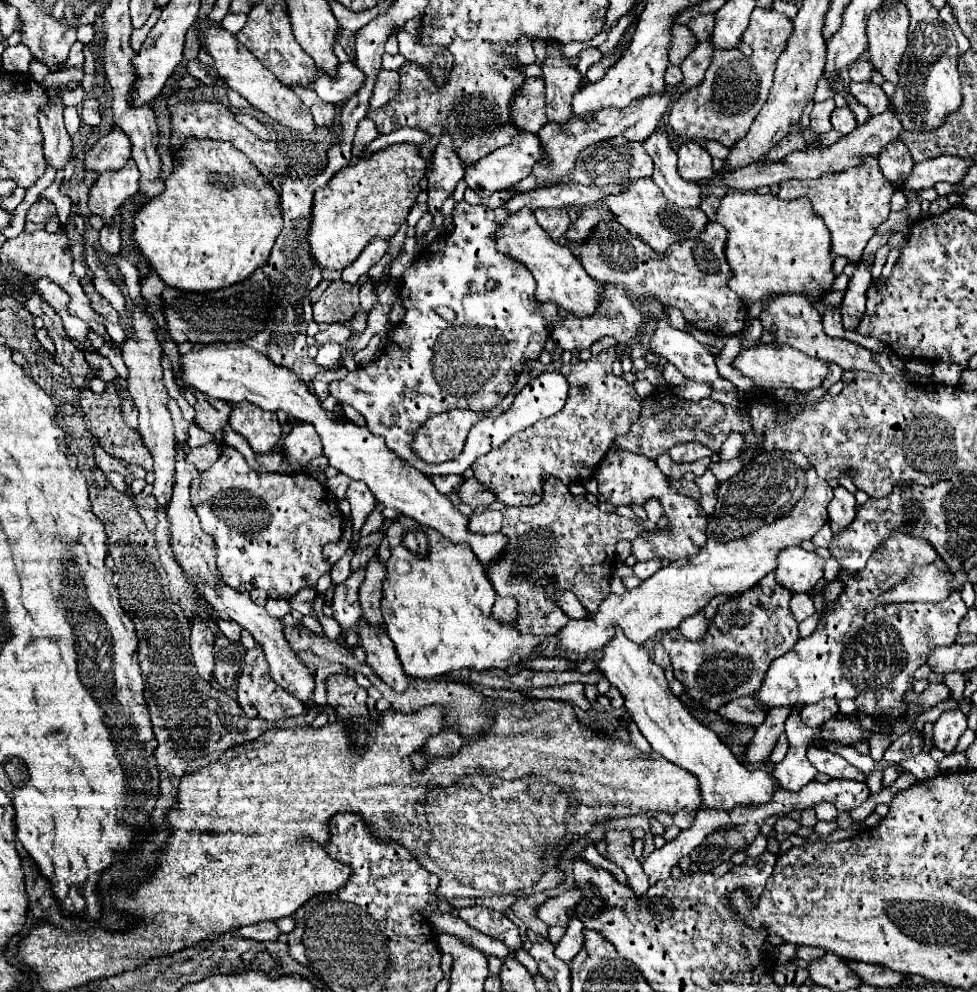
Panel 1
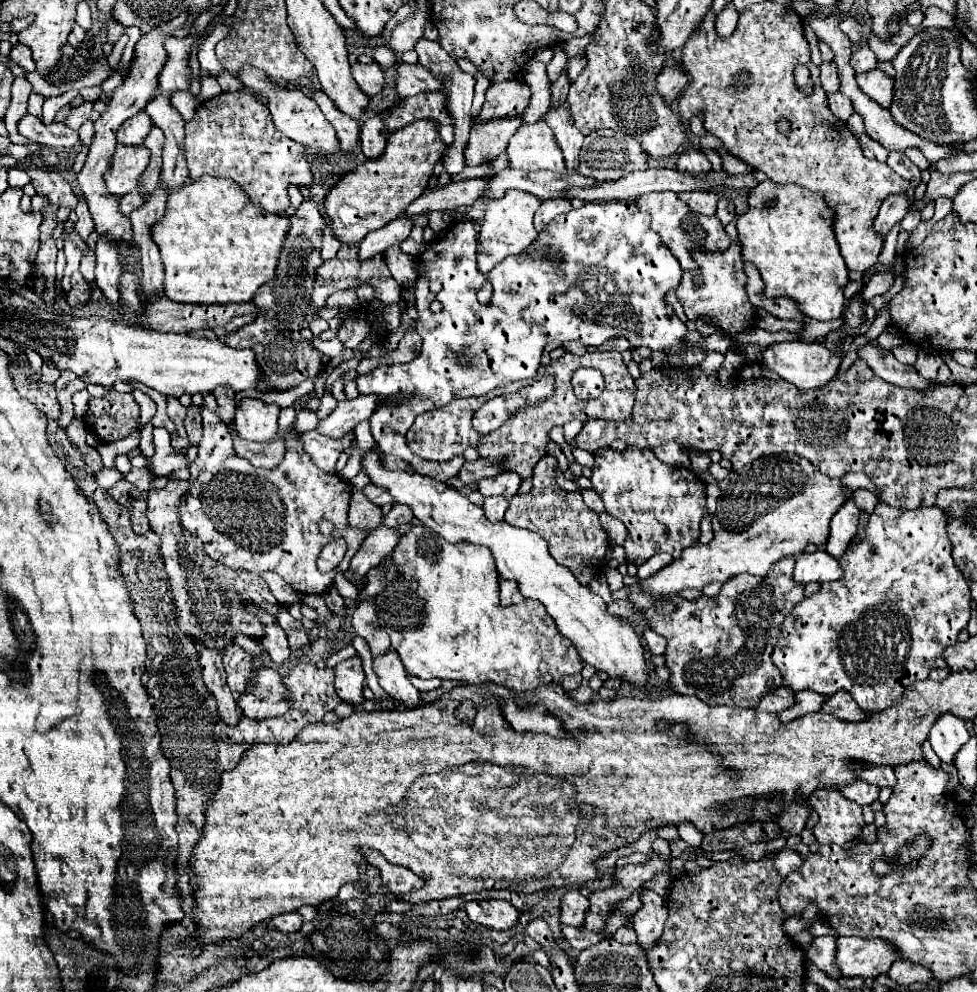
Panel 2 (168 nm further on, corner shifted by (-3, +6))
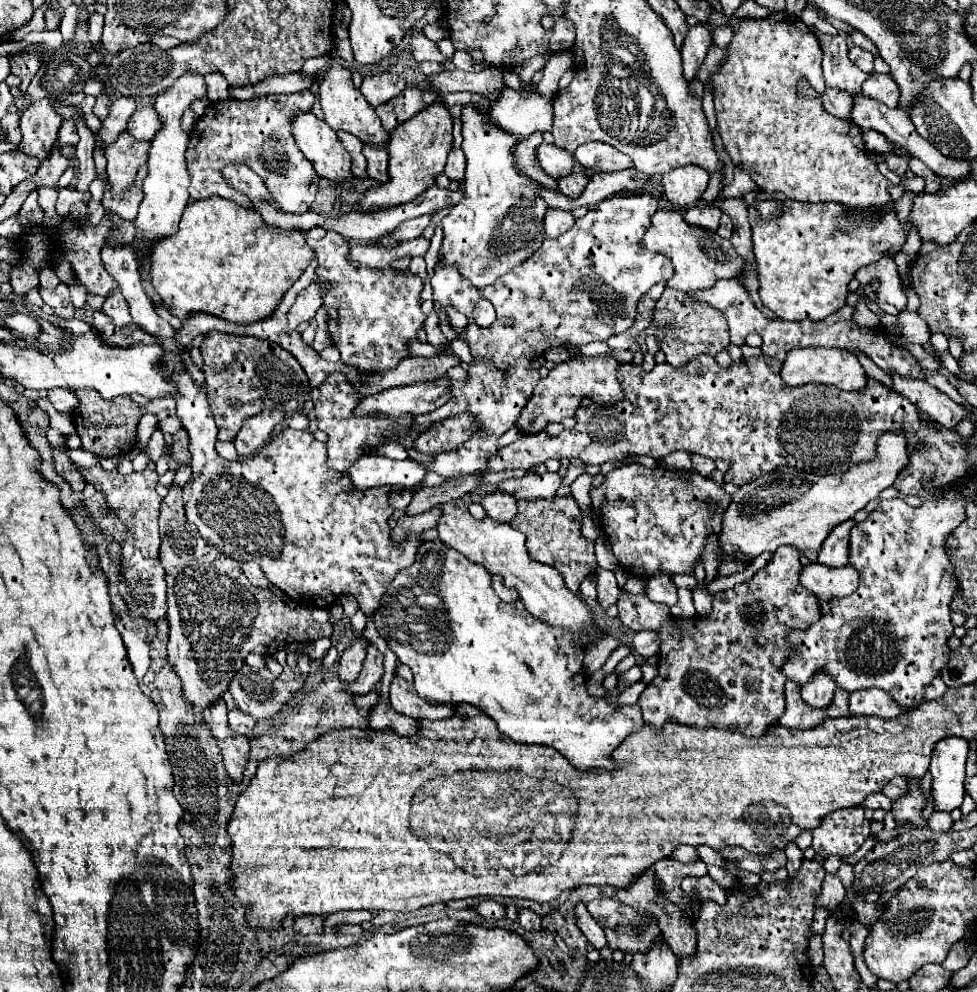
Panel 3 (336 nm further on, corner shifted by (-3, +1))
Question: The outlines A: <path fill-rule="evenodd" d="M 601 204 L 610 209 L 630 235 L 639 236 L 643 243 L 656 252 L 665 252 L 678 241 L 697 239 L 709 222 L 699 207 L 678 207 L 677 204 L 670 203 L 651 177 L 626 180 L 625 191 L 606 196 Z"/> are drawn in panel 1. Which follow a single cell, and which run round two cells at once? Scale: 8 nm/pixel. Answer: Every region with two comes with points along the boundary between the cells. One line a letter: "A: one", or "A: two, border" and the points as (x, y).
A: one

